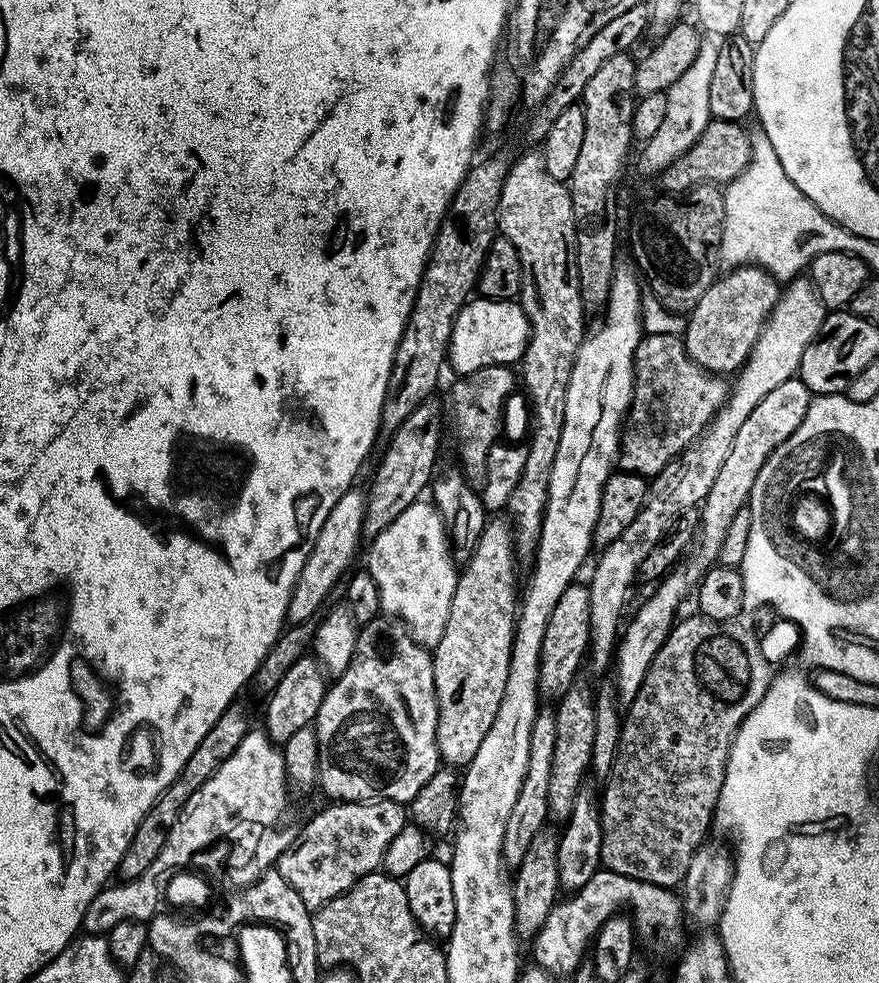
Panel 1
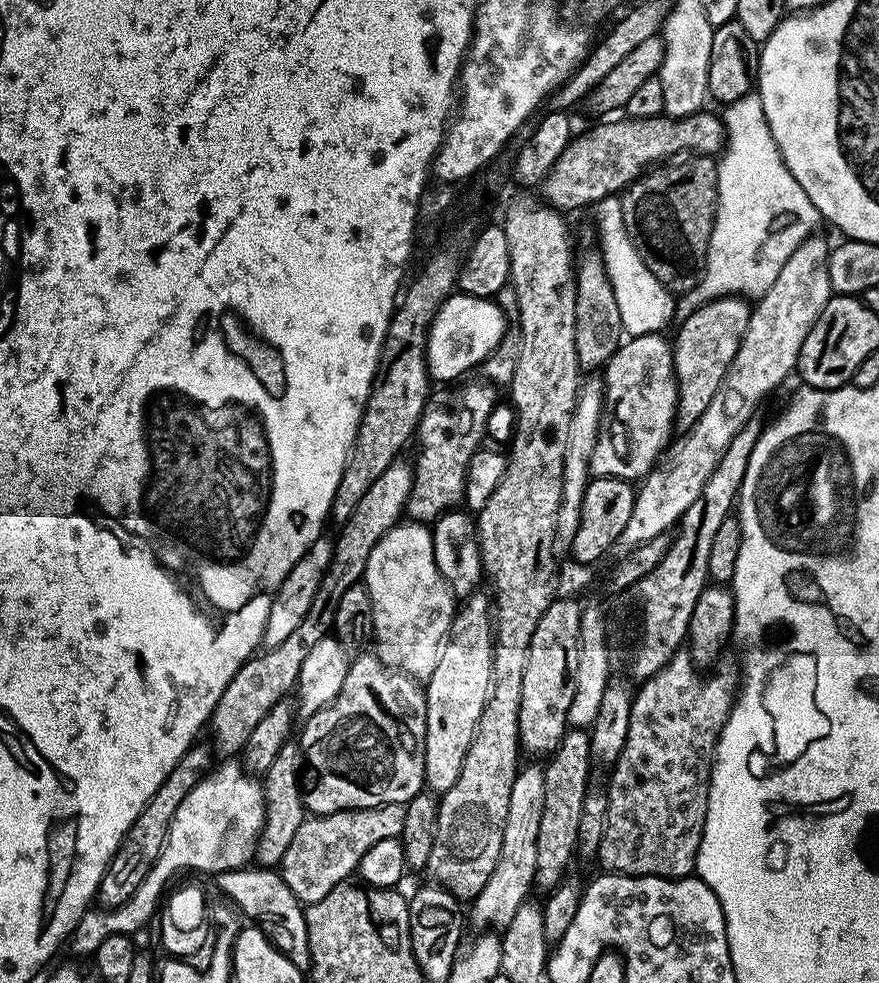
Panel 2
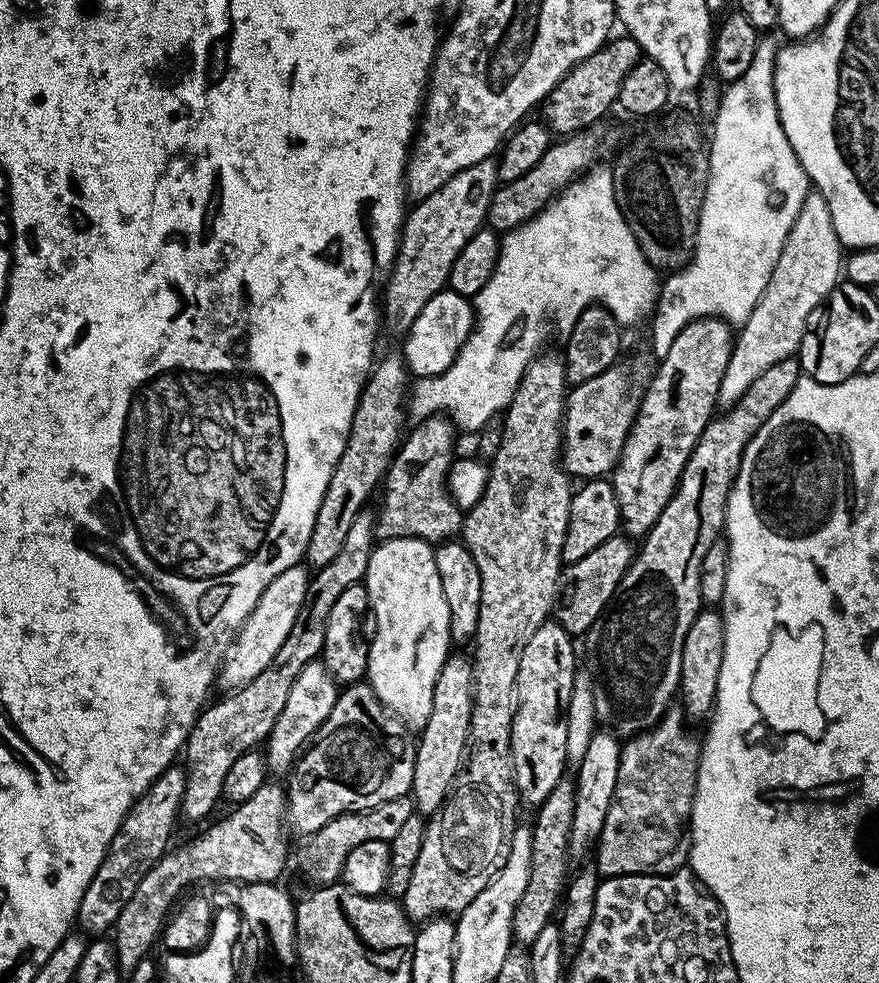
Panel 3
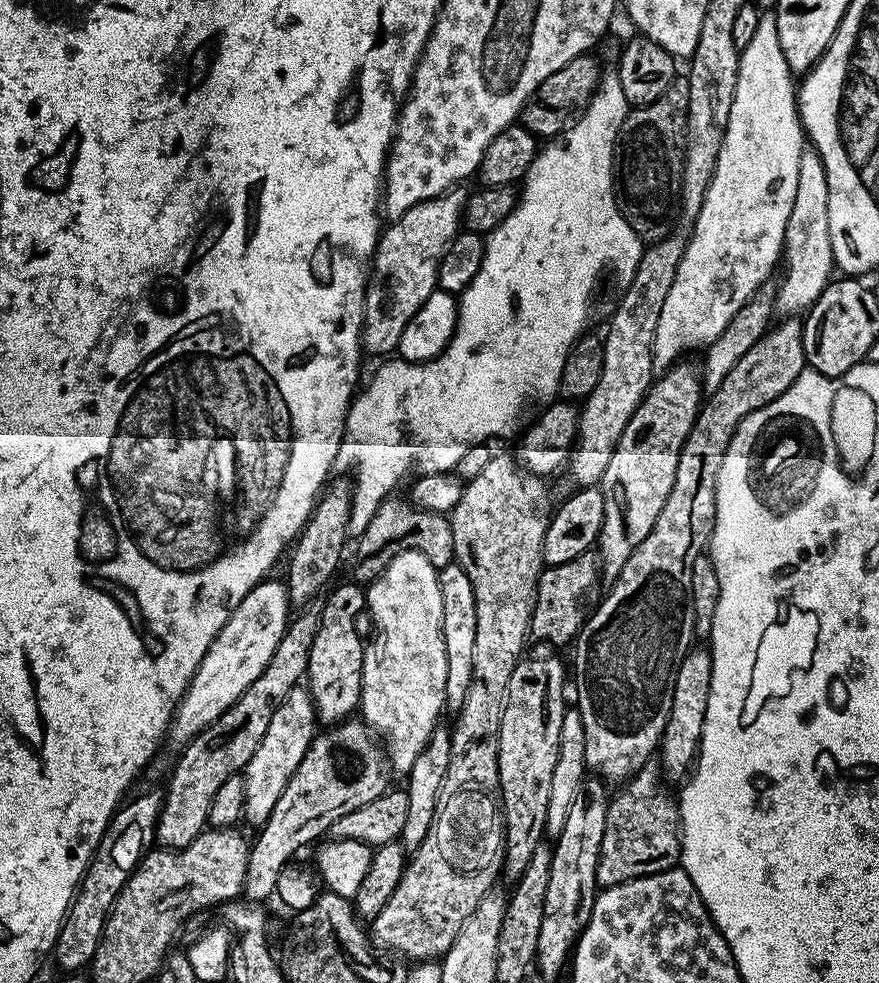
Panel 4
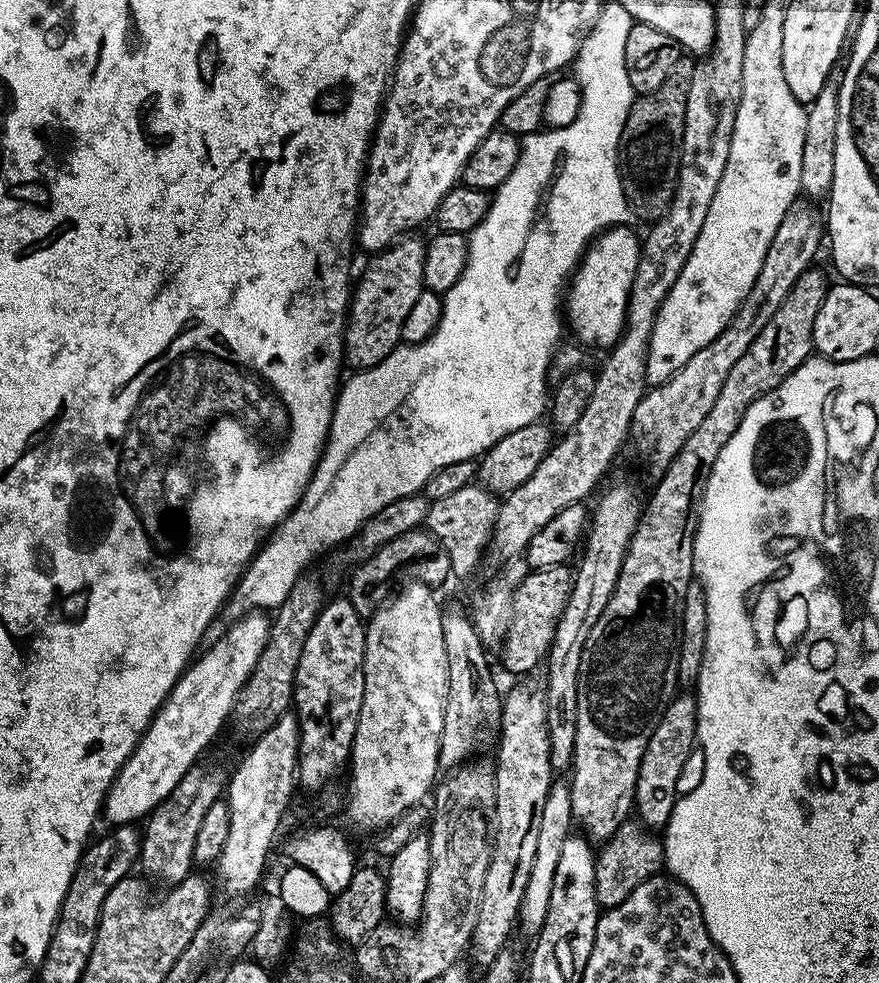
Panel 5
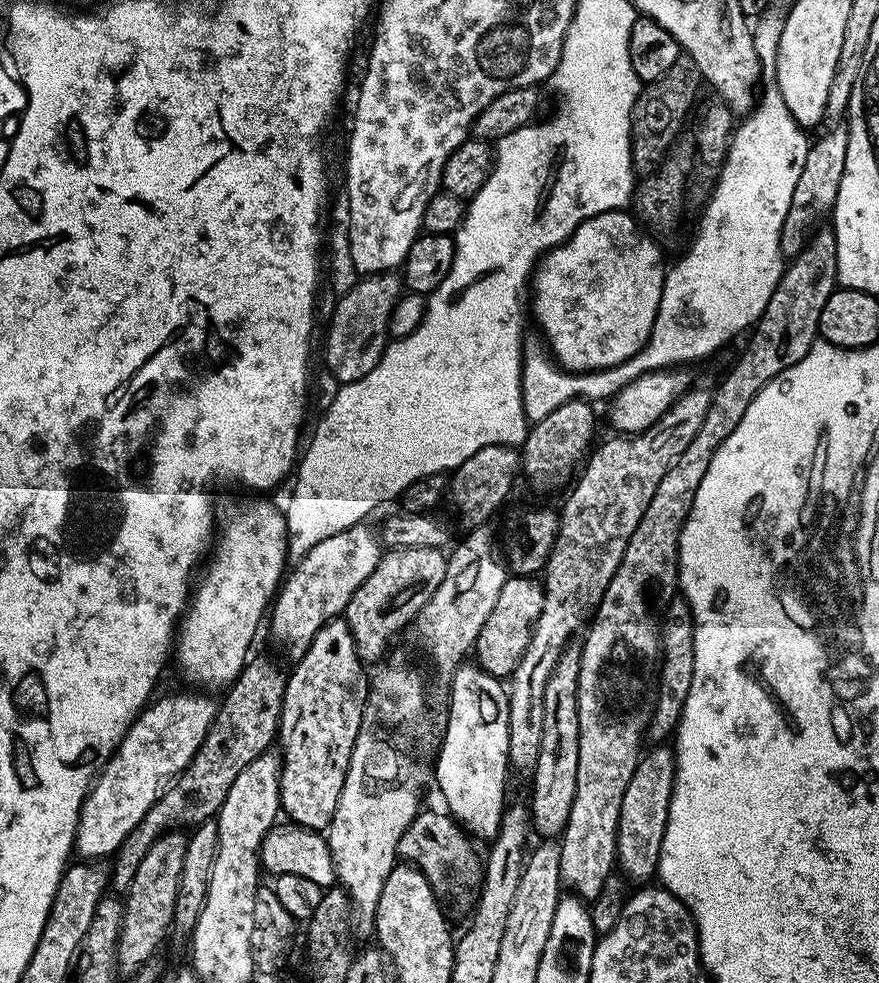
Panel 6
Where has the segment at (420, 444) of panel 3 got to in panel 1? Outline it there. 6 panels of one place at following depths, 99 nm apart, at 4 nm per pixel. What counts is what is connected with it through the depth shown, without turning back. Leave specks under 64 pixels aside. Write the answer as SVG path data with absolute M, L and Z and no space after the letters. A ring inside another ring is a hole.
M491 364L482 366L482 370L474 370L470 374L456 378L452 384L452 393L446 400L446 408L452 411L452 424L456 427L456 448L460 451L460 460L464 476L469 486L483 489L486 482L486 462L490 454L490 446L501 439L500 423L504 420L504 399L518 384L518 376L507 364Z

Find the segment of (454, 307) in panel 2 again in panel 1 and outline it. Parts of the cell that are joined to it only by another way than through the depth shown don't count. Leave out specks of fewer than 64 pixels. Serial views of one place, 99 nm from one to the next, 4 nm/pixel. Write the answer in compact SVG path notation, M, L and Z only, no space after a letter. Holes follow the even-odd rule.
M472 298L462 306L454 322L448 343L447 363L460 376L482 370L482 366L491 364L512 366L523 361L527 345L528 319L516 300Z

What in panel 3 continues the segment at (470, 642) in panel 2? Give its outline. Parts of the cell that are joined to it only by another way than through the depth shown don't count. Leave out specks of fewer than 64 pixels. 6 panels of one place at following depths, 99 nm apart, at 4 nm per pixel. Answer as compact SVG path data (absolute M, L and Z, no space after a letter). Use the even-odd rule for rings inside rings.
M449 655L434 686L434 706L430 706L430 718L426 726L419 729L420 741L414 744L416 757L410 799L415 811L425 818L431 818L440 811L456 775L460 773L466 755L471 713L472 661L467 655Z

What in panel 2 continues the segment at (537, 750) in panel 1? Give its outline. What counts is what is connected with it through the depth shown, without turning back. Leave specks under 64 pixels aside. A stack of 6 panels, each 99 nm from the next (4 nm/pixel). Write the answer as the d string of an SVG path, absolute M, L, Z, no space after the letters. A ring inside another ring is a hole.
M539 763L528 764L517 771L514 786L510 790L510 810L506 810L506 830L502 832L502 854L498 854L498 866L494 866L494 874L490 874L490 882L486 882L477 891L476 899L470 904L470 920L476 924L497 924L502 930L514 918L518 906L529 899L528 887L533 887L536 878L536 863L538 862L538 825L542 819L542 801L546 795L544 785L544 769Z

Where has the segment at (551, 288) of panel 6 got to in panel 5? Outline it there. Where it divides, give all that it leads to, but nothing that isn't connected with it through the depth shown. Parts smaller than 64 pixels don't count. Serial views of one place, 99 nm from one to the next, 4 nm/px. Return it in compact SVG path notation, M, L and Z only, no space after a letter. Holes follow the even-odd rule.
M628 226L606 228L584 250L571 281L566 289L566 324L572 327L572 332L581 345L592 348L611 349L624 332L626 310L630 290L634 286L634 274L638 270L638 262L642 255L642 240L628 229Z

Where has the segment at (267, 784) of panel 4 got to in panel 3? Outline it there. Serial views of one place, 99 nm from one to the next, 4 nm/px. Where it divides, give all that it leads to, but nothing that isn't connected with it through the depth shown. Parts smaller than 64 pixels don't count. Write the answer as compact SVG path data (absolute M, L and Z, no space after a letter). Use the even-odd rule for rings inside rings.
M323 659L310 662L310 666L303 668L286 698L286 707L282 709L282 714L278 714L278 722L274 722L274 730L270 730L266 741L269 773L287 773L295 765L302 749L315 736L318 726L330 718L330 710L334 710L337 695L338 685L329 674Z

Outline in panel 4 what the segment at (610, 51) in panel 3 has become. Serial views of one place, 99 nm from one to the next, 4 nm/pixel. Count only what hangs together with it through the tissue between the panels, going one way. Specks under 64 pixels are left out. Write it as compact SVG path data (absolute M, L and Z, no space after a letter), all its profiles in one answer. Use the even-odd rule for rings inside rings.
M592 54L576 56L566 62L562 70L554 70L554 74L550 74L550 78L546 78L546 82L542 82L538 90L534 90L534 94L530 94L530 98L524 103L518 117L519 123L537 138L555 138L567 132L578 110L587 105L600 85L602 67L600 68L594 57Z

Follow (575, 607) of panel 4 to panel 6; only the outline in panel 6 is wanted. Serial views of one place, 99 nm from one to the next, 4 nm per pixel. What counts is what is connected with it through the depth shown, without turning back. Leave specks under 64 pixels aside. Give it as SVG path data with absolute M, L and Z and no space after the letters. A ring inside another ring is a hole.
M513 575L505 579L502 591L498 593L498 602L494 602L494 610L490 610L490 618L486 618L476 639L474 660L482 670L486 670L486 674L497 678L511 677L518 662L522 662L522 654L526 654L526 646L530 646L543 601L544 586L539 579Z

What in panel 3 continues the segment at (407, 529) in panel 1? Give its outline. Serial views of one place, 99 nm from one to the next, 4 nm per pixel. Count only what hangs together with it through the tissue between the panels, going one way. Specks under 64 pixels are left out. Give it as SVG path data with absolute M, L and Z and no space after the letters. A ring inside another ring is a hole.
M412 536L377 543L372 549L362 583L368 591L371 615L376 615L376 633L370 636L368 646L366 683L384 703L384 707L389 708L408 729L424 728L430 718L430 706L434 706L434 686L438 682L438 674L450 655L452 638L450 606L446 606L446 597L442 595L433 545Z

